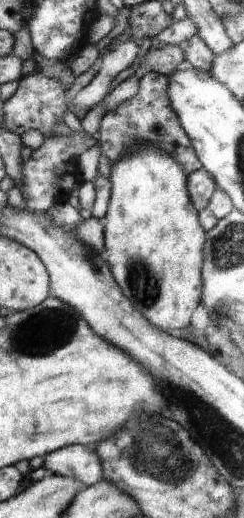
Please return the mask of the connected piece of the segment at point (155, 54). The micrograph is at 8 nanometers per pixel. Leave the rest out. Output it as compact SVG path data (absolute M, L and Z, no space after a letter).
M166 45L166 47L151 47L143 59L136 59L144 72L156 72L170 76L174 71L185 68L185 53L183 47Z

